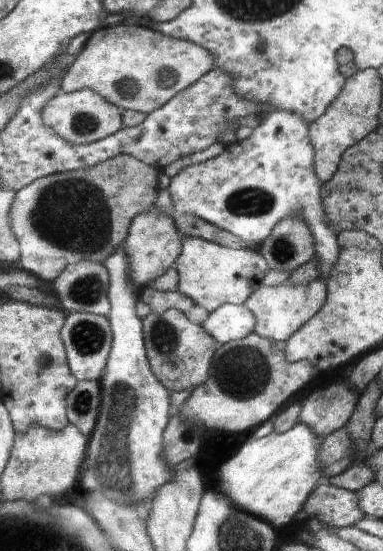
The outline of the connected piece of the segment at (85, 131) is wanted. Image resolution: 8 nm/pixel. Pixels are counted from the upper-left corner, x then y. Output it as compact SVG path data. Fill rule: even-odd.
M85 88L76 92L61 91L43 109L44 122L72 144L89 145L121 131L124 125L122 108L112 104L94 89Z

